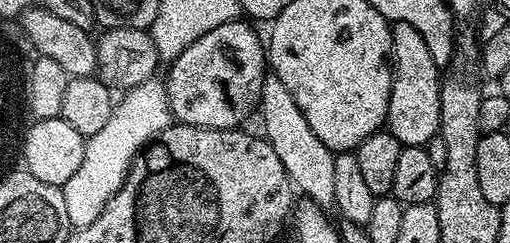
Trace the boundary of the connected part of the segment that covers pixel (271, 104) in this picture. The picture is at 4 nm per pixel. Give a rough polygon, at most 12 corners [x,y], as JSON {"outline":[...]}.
{"outline":[[274,77],[259,98],[263,131],[306,198],[334,204],[335,155]]}

